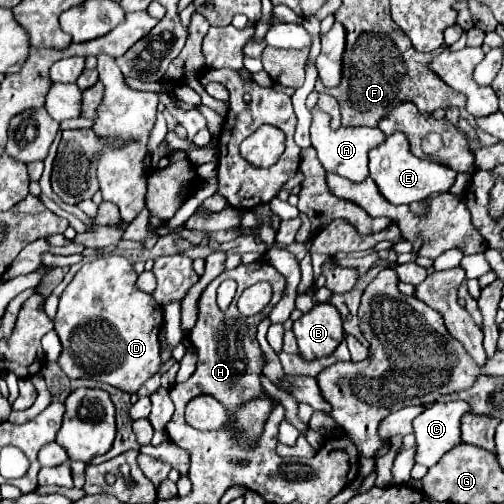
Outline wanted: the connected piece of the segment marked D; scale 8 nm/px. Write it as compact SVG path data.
M108 254L84 264L62 292L58 314L54 318L54 330L62 342L62 354L58 358L58 366L64 370L64 374L70 380L90 378L120 388L128 394L134 394L150 376L160 372L162 360L160 360L158 334L164 326L162 306L156 308L154 298L136 286L136 278L138 274L124 256Z

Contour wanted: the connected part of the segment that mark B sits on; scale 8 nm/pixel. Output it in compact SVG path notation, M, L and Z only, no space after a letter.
M316 304L308 314L294 322L292 332L304 360L330 356L344 338L340 314L332 304Z

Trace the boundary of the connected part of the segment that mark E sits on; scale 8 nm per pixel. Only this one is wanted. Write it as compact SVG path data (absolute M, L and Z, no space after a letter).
M396 132L386 138L386 144L380 144L370 152L370 178L376 182L378 190L390 204L410 204L424 200L436 192L448 192L454 186L456 172L432 160L416 158L408 150L406 136Z

